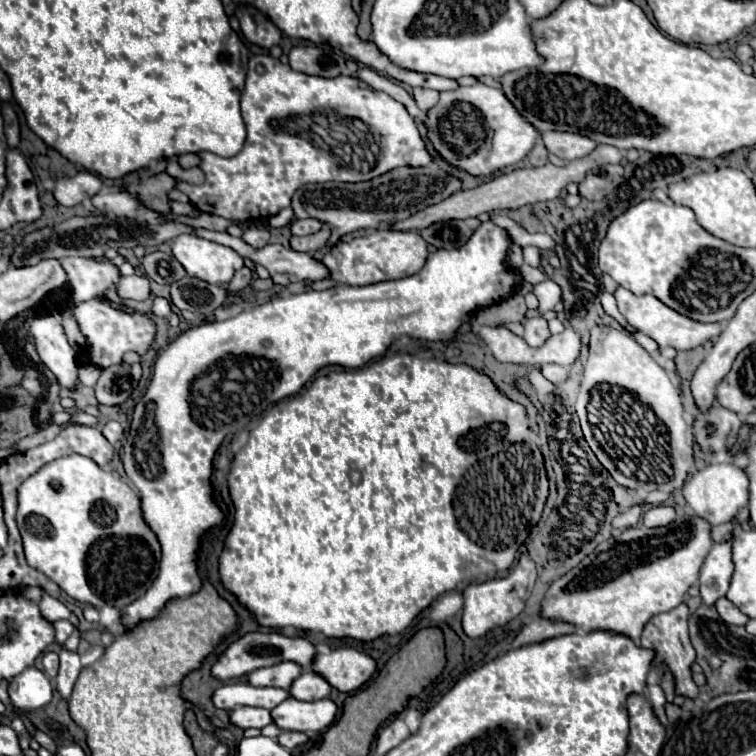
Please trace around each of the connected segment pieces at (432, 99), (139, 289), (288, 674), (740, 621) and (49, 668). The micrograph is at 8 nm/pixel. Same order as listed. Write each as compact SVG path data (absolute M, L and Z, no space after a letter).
M413 88L413 98L421 110L431 110L433 106L437 106L439 92L429 88Z
M123 276L117 284L117 294L121 300L145 300L149 296L149 280L143 276Z
M279 662L269 668L259 668L249 674L249 684L253 686L277 686L289 690L295 678L303 672L303 668L295 662Z
M721 598L717 600L715 604L715 610L719 612L719 616L729 622L729 624L735 624L735 626L745 626L749 622L749 616L743 614L739 608L735 608L727 598Z
M45 652L43 654L43 666L45 666L45 674L53 680L57 676L57 668L59 668L59 658L55 652Z

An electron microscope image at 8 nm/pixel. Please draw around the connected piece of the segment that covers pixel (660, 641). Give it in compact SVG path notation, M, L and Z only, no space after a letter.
M685 604L665 612L665 614L657 614L653 616L643 634L641 634L641 646L645 648L655 648L657 650L657 660L661 662L667 662L667 666L671 668L671 674L673 674L673 680L675 680L675 694L677 696L683 696L683 698L697 698L699 694L699 688L697 684L693 682L693 664L695 664L695 650L689 642L689 632L687 632L687 620L689 620L689 610Z

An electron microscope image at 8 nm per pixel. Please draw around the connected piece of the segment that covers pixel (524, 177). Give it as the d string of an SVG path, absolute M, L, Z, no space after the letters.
M601 144L597 150L593 150L589 156L573 160L569 164L565 164L563 168L557 168L553 164L545 164L541 168L523 168L523 170L513 170L511 174L503 174L497 176L485 184L479 184L477 188L471 190L461 190L451 194L447 200L433 204L401 222L391 224L391 230L401 230L401 232L409 232L409 230L423 230L425 226L431 226L435 222L447 222L447 220L455 220L455 218L475 218L483 212L495 212L495 210L515 210L521 208L525 204L533 204L533 202L545 202L545 200L553 200L559 198L561 190L569 184L569 182L581 182L585 172L593 166L601 166L601 164L619 164L623 158L623 152L613 148L613 146L605 146Z

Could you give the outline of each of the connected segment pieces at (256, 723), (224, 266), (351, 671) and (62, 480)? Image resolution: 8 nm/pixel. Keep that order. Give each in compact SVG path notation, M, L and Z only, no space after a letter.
M237 706L231 712L231 722L239 728L263 728L267 724L273 724L273 718L271 718L271 712L265 708Z
M195 234L177 236L171 250L189 276L217 286L225 286L233 274L243 268L243 258L233 248L199 238Z
M320 643L316 650L317 658L311 668L345 694L357 692L377 670L377 662L355 648L332 648L328 643Z
M81 454L53 460L21 484L17 526L23 538L29 566L49 576L73 600L91 604L97 610L103 606L127 606L149 590L159 572L161 546L157 536L143 522L139 494L117 474L105 472L91 458Z

